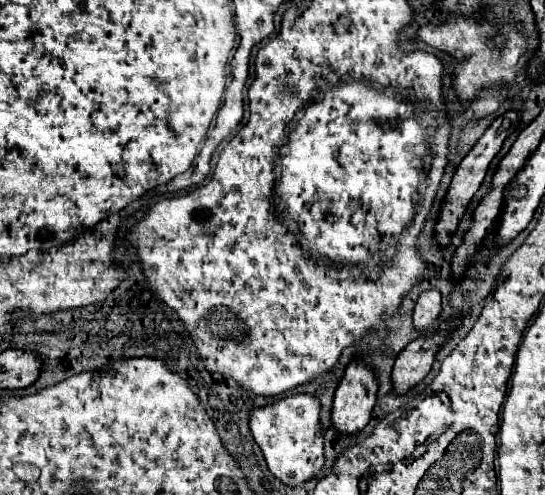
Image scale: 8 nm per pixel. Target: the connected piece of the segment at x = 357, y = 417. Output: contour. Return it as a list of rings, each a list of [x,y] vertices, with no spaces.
[[[350,363],[332,403],[332,427],[342,435],[356,435],[362,431],[372,415],[376,403],[378,383],[374,373],[364,363]]]

